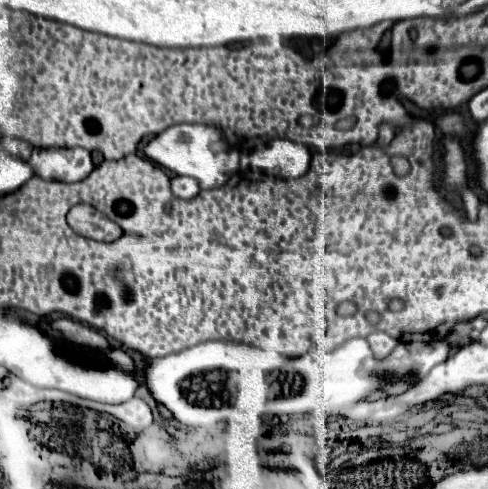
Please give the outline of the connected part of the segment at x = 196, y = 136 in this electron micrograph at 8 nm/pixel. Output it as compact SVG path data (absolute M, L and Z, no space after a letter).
M184 123L172 125L160 135L156 135L146 147L144 153L148 159L160 163L162 167L174 171L176 175L194 177L200 183L200 189L222 187L230 177L230 169L240 167L240 153L234 153L228 141L224 139L220 127L208 123Z

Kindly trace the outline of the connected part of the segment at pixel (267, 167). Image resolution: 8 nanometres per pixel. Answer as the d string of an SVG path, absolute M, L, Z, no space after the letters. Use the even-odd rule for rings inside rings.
M274 139L268 147L250 151L242 157L242 169L254 167L282 179L302 177L310 167L310 151L290 139Z

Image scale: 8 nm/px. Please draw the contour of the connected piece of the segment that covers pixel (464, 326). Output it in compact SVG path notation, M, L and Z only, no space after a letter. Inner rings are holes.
M458 321L458 325L454 325L454 329L450 331L450 335L456 335L458 337L458 341L456 343L452 343L448 337L444 339L450 347L464 347L464 345L468 345L468 343L472 343L472 337L470 337L470 331L472 331L472 321Z

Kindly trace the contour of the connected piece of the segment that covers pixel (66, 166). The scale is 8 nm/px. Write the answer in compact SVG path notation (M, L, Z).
M34 149L30 163L42 179L74 183L90 175L94 169L90 151L86 149Z

